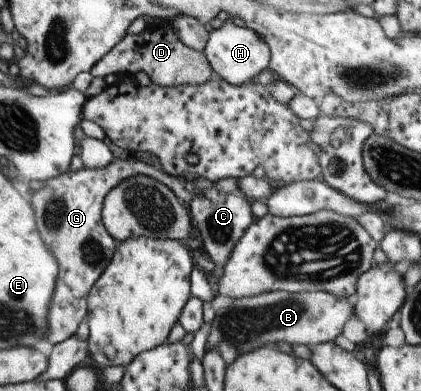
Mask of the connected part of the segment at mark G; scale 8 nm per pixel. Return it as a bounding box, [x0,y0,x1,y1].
[30,156,192,345]

